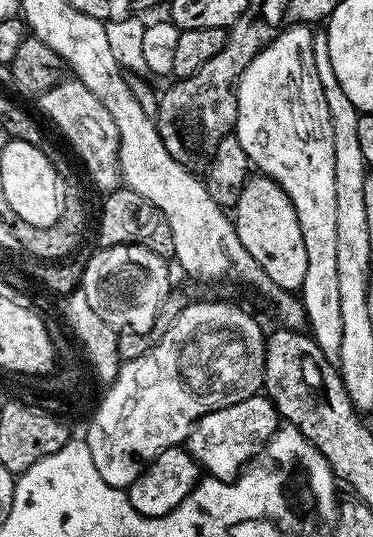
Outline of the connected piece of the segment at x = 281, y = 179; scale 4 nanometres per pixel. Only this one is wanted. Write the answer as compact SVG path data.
M310 25L289 26L282 30L264 50L257 52L257 56L253 56L249 68L245 68L239 81L237 120L233 136L239 141L241 148L245 148L245 156L249 156L252 167L266 178L272 178L285 192L285 196L289 196L289 200L297 212L297 224L301 224L301 237L305 240L305 257L309 259L309 268L305 268L305 280L301 291L301 301L307 313L307 326L317 348L321 348L321 352L325 352L325 356L331 362L338 363L341 352L341 295L337 288L337 192L333 185L333 124L329 120L329 107L325 105L325 92L321 92L321 80L317 80L317 64L313 58L314 43L313 30Z

